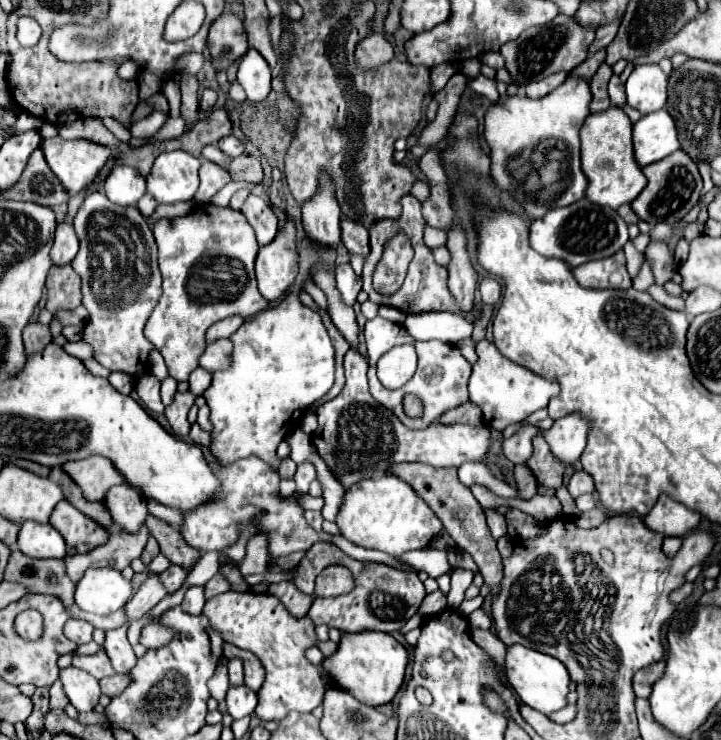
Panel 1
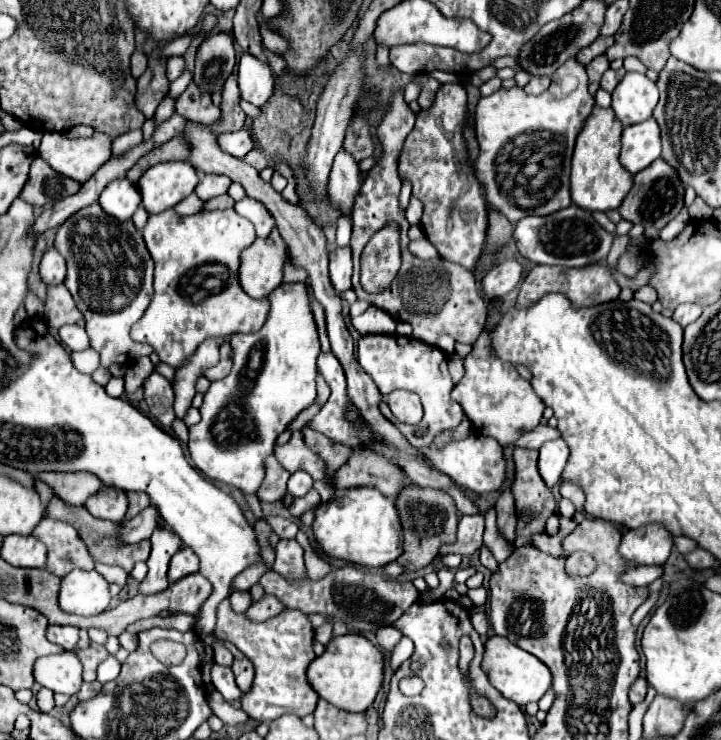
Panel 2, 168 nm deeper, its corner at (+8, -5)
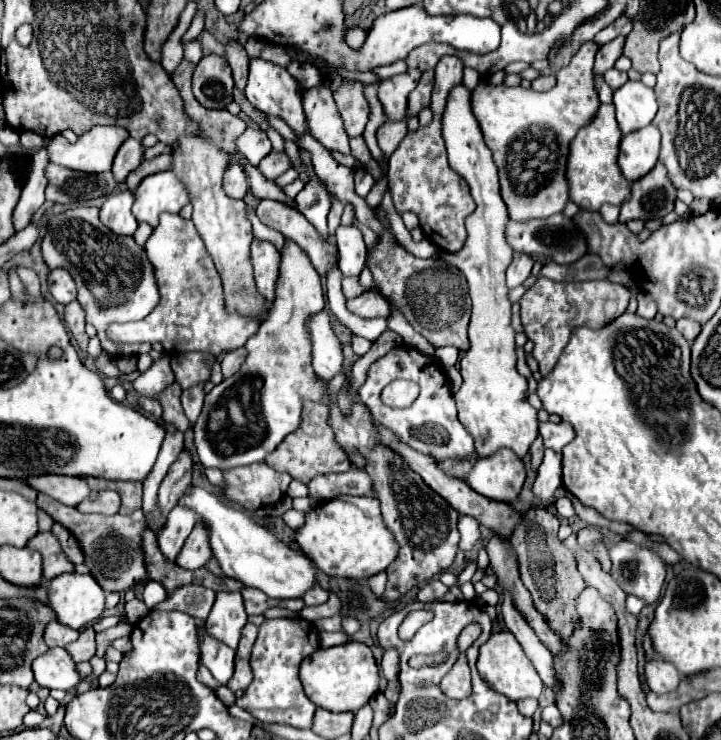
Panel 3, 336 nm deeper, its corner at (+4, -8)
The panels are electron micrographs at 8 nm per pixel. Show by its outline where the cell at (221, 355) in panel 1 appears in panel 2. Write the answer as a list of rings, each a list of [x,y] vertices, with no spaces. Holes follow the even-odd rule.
[[[225,341],[223,345],[221,345],[221,361],[215,365],[215,367],[211,367],[211,369],[207,369],[203,375],[209,379],[209,381],[217,381],[217,379],[223,379],[223,377],[227,377],[227,373],[231,371],[231,345],[229,345],[229,341]]]

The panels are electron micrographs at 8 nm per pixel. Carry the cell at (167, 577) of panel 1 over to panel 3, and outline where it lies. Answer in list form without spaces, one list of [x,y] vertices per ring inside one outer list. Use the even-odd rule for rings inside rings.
[[[195,524],[175,564],[185,570],[197,570],[197,568],[203,568],[209,560],[211,560],[211,548],[207,548],[207,532],[203,532],[203,528]]]

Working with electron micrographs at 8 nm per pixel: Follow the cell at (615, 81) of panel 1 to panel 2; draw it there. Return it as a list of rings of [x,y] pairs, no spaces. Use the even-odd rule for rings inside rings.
[[[607,69],[605,73],[603,73],[603,77],[601,77],[601,87],[605,89],[605,91],[613,91],[615,87],[617,87],[617,83],[619,83],[619,77],[617,77],[617,71],[613,71],[613,69]]]

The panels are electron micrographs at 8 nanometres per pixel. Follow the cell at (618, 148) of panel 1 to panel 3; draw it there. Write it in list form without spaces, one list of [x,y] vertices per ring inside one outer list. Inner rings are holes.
[[[601,104],[597,116],[587,128],[581,128],[579,134],[571,142],[569,162],[567,162],[567,180],[569,180],[569,198],[581,210],[599,210],[603,204],[621,206],[625,198],[631,194],[631,184],[621,174],[617,164],[621,130],[615,120],[613,104]]]

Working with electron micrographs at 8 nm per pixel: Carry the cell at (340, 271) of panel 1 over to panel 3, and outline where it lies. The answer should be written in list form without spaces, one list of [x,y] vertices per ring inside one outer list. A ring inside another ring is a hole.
[[[355,226],[337,228],[337,250],[339,250],[339,268],[343,276],[359,276],[365,266],[367,246],[361,232]]]

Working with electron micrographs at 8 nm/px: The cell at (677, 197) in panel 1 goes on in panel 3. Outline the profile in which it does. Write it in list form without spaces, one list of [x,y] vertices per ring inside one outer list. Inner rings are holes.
[[[657,162],[655,168],[633,182],[631,198],[621,204],[619,222],[627,220],[655,220],[673,212],[677,200],[677,188],[667,176],[667,168]]]

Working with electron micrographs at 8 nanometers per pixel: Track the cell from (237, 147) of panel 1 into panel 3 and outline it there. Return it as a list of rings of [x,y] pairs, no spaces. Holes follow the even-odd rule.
[[[247,128],[235,142],[237,152],[243,154],[247,160],[251,160],[251,164],[259,164],[259,160],[263,156],[267,156],[271,152],[271,140],[267,138],[267,134],[263,130],[255,130],[255,128]]]

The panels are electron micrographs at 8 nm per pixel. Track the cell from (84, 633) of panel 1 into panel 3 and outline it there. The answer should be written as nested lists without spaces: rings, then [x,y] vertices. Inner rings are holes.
[[[53,620],[51,624],[47,624],[45,628],[45,634],[43,634],[45,642],[53,648],[53,646],[67,646],[71,642],[75,642],[79,638],[79,630],[73,630],[73,628],[67,628],[63,626],[61,622]]]

